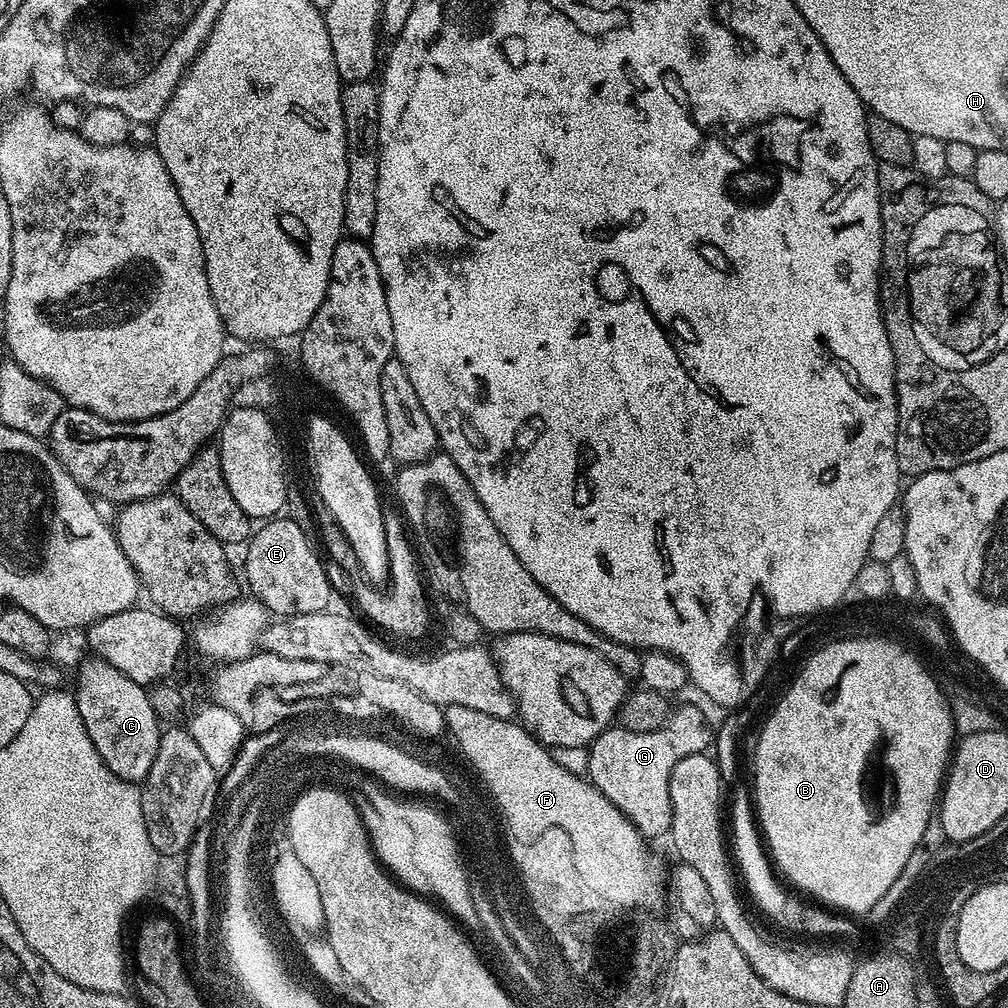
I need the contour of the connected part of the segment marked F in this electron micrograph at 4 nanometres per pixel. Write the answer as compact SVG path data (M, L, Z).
M450 706L444 709L444 727L456 739L460 747L459 755L479 765L480 772L487 776L507 812L508 821L511 821L512 828L520 837L538 833L550 824L564 824L568 828L567 833L575 841L576 864L579 865L584 883L591 885L604 897L609 897L619 907L656 910L663 902L664 892L666 896L666 868L664 872L663 866L654 857L648 856L644 849L645 837L594 787L591 780L575 776L558 766L551 758L549 749L523 724L515 719L503 720L482 714L482 710L470 710L470 706Z

